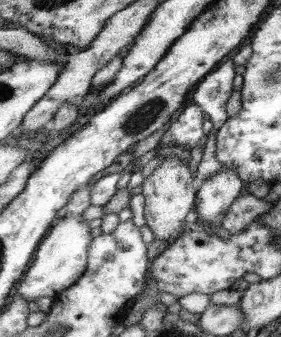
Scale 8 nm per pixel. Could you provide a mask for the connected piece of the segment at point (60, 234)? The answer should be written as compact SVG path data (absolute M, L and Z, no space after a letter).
M67 214L61 217L38 247L32 267L23 275L16 294L23 296L27 302L36 302L45 296L55 298L57 294L78 283L87 269L90 243L93 239L90 232L89 221L85 221L81 215Z

